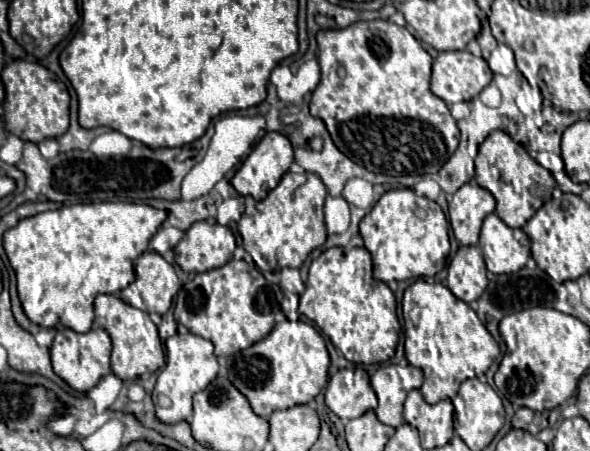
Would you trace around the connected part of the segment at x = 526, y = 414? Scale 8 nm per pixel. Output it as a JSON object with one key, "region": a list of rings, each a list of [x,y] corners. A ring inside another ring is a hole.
{"region":[[[520,408],[514,414],[512,424],[514,424],[514,428],[524,428],[524,430],[528,430],[532,434],[538,434],[540,428],[542,428],[542,426],[536,424],[536,412],[534,410],[528,410],[528,408]]]}

